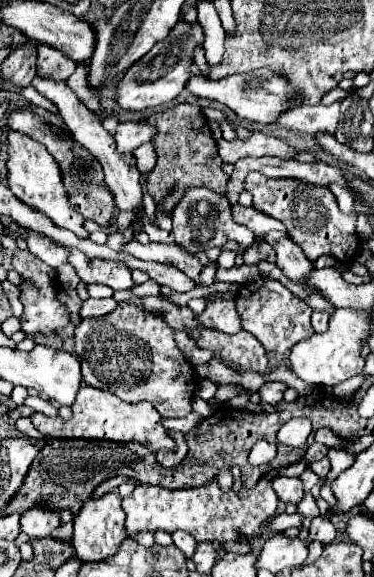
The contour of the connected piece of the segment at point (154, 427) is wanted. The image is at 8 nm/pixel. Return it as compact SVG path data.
M81 385L75 403L71 405L71 413L73 417L69 421L63 421L59 417L45 417L41 413L33 413L31 421L35 425L35 429L45 435L45 437L59 437L59 439L109 439L109 441L139 441L145 443L147 447L151 447L153 451L157 449L175 449L175 441L167 435L167 431L161 425L161 415L157 413L157 409L147 403L125 403L121 401L117 395L103 391L103 389L95 389L89 385Z

